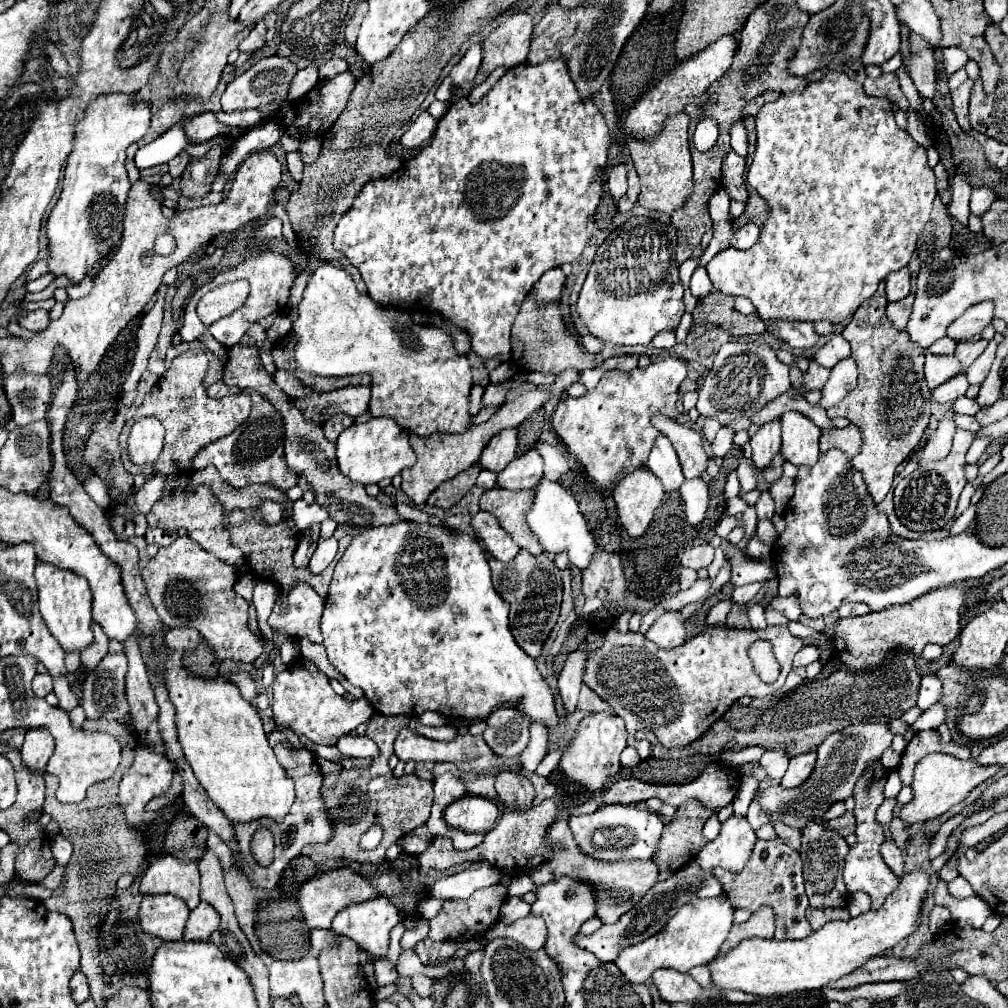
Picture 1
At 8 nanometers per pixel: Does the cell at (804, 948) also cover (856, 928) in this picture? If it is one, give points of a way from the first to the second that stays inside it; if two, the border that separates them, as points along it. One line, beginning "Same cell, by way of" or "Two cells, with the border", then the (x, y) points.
Same cell, by way of (833, 944)

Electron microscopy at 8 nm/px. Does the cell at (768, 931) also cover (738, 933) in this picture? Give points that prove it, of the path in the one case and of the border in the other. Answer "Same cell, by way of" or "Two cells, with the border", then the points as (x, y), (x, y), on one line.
Same cell, by way of (753, 929)

